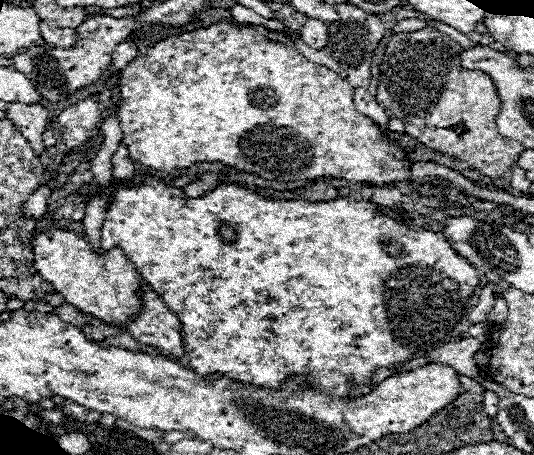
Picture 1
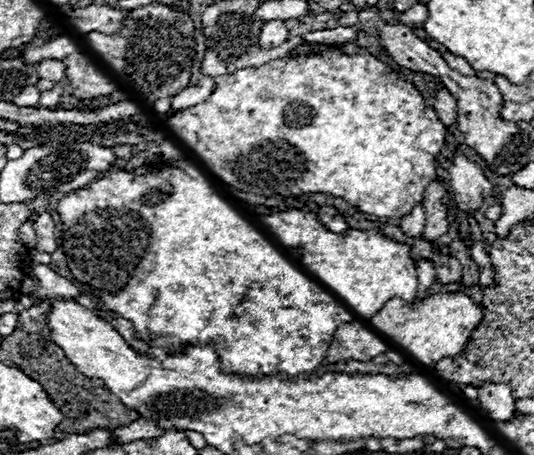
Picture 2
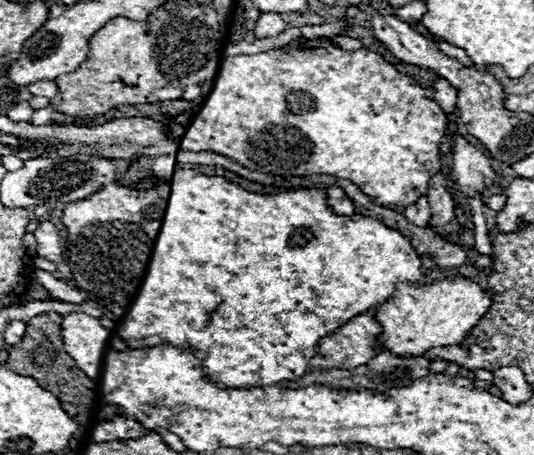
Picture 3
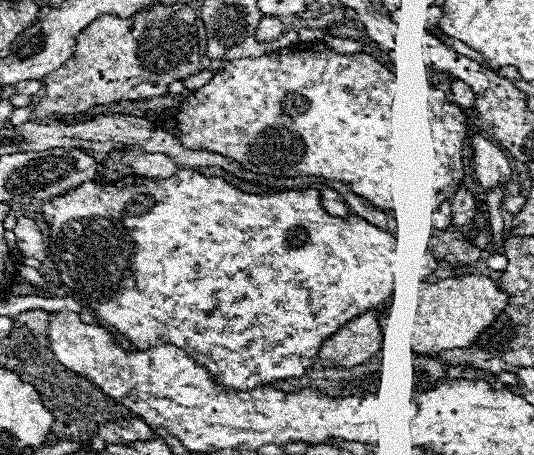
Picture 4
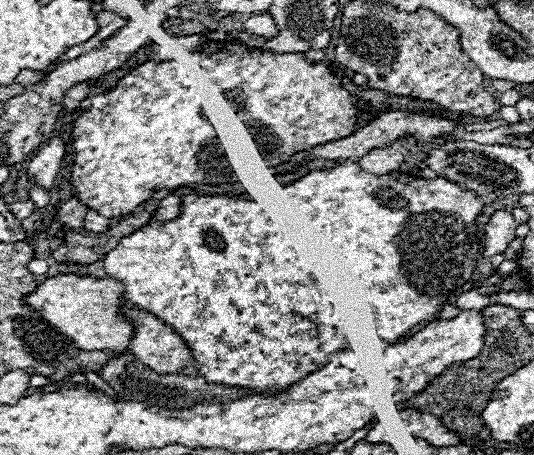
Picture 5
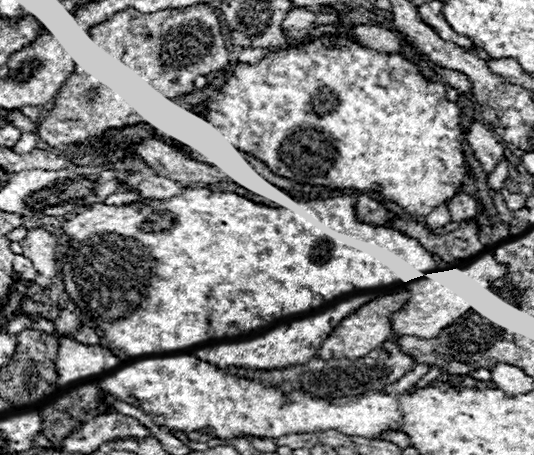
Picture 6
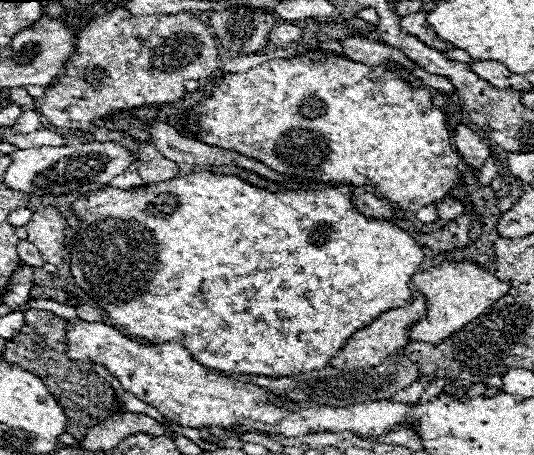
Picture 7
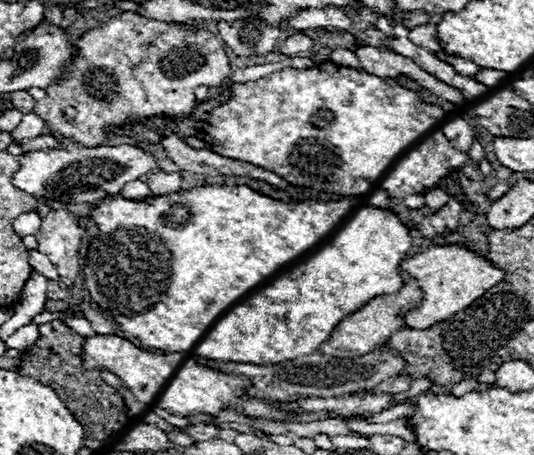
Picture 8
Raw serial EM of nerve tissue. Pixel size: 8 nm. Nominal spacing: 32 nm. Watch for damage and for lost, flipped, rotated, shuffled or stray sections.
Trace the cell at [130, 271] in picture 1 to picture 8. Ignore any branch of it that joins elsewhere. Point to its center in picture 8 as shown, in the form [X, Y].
[453, 275]

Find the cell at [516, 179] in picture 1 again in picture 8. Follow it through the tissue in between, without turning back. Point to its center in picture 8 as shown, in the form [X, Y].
[32, 126]

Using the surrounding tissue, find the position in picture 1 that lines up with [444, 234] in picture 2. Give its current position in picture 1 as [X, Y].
[90, 171]

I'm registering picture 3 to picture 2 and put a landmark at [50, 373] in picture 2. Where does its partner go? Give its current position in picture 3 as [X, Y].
[60, 384]

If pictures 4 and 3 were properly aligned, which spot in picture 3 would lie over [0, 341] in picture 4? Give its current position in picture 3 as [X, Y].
[17, 345]

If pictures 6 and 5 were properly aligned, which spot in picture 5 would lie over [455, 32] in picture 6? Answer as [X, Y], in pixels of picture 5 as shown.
[85, 43]

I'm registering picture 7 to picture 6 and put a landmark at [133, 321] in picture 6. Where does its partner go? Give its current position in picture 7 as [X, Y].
[133, 303]

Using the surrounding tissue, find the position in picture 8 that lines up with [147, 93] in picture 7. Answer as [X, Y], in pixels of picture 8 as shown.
[154, 100]

